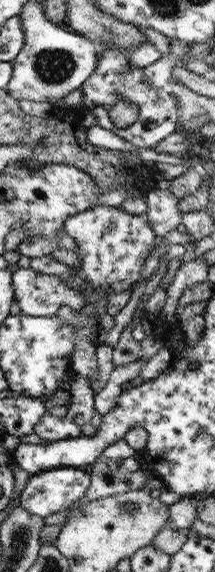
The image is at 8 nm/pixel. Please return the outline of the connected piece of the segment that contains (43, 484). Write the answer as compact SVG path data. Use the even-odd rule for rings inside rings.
M53 468L29 478L20 505L45 518L79 501L90 486L87 468Z

